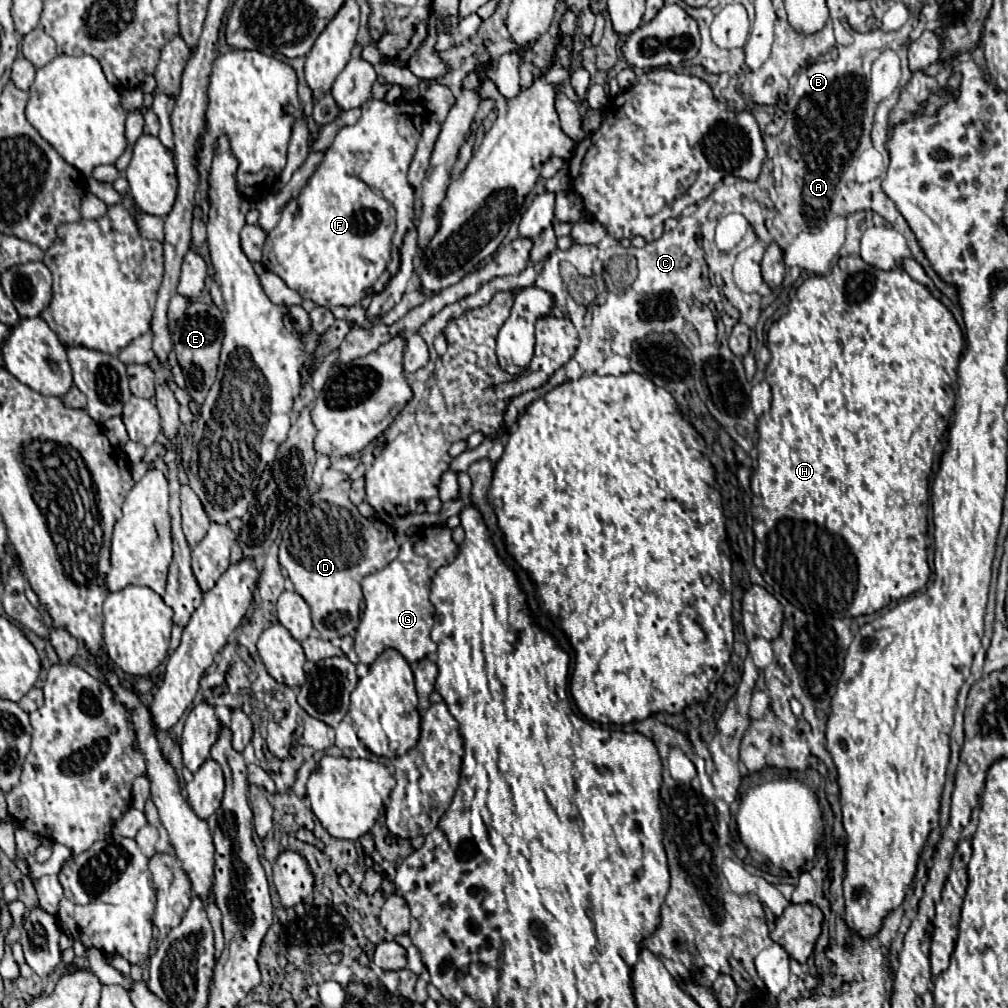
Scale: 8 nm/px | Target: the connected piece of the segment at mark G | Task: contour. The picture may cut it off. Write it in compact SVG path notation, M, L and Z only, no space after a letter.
M447 526L419 528L417 534L405 538L399 556L387 568L363 578L361 590L365 596L365 610L354 638L355 652L363 664L369 666L375 662L385 648L399 650L407 662L417 662L435 654L437 644L429 636L435 614L429 602L429 588L435 570L449 564L455 554L457 544L451 540L451 530Z

